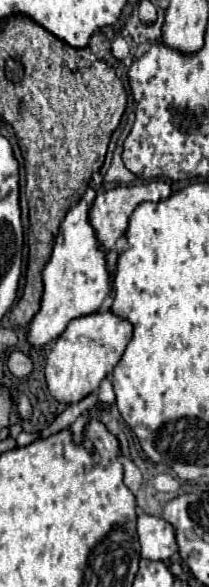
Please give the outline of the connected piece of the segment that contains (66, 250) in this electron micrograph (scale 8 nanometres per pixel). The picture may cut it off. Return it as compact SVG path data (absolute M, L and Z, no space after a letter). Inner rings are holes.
M88 188L84 197L76 207L72 207L64 221L60 223L60 233L56 237L56 245L50 261L42 271L44 279L44 295L40 311L34 315L32 325L28 329L28 341L36 347L42 347L56 339L66 325L82 315L90 315L100 309L104 297L110 291L110 273L106 269L106 253L102 251L94 227L90 227L88 211L94 201L94 191Z

